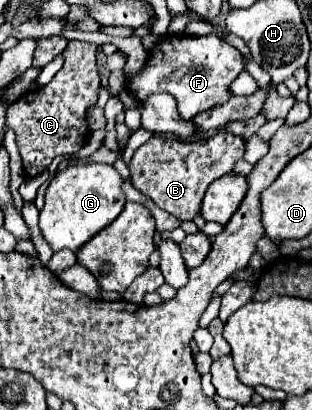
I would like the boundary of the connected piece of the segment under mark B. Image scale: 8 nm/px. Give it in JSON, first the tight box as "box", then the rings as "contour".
{"box":[129,132,245,222],"contour":[[[219,132],[207,142],[199,142],[199,144],[197,142],[181,144],[175,140],[151,138],[135,150],[129,162],[129,172],[131,172],[131,182],[139,192],[147,194],[161,210],[185,222],[201,214],[201,202],[207,186],[213,180],[221,178],[223,174],[229,174],[233,166],[239,160],[243,160],[243,156],[245,156],[245,140],[227,132]]]}

